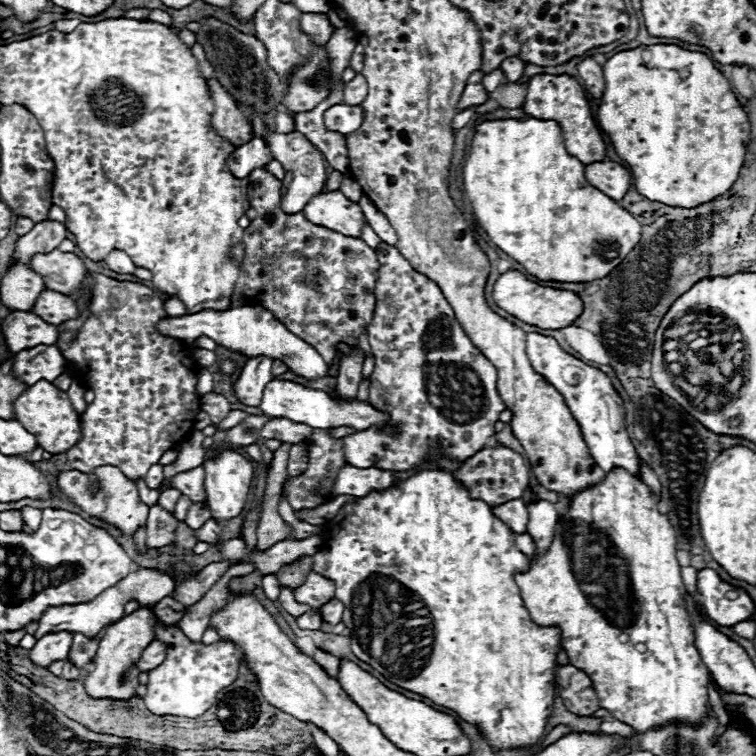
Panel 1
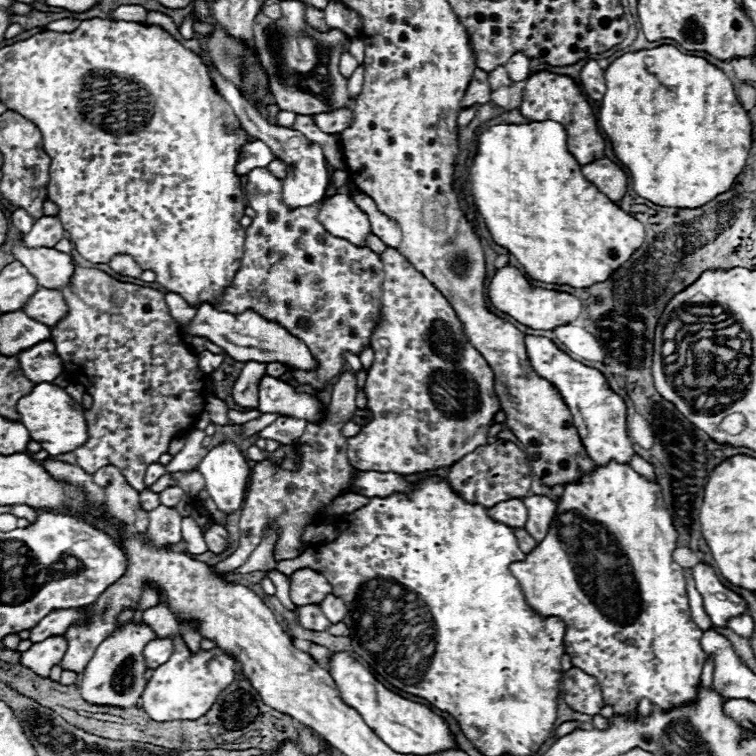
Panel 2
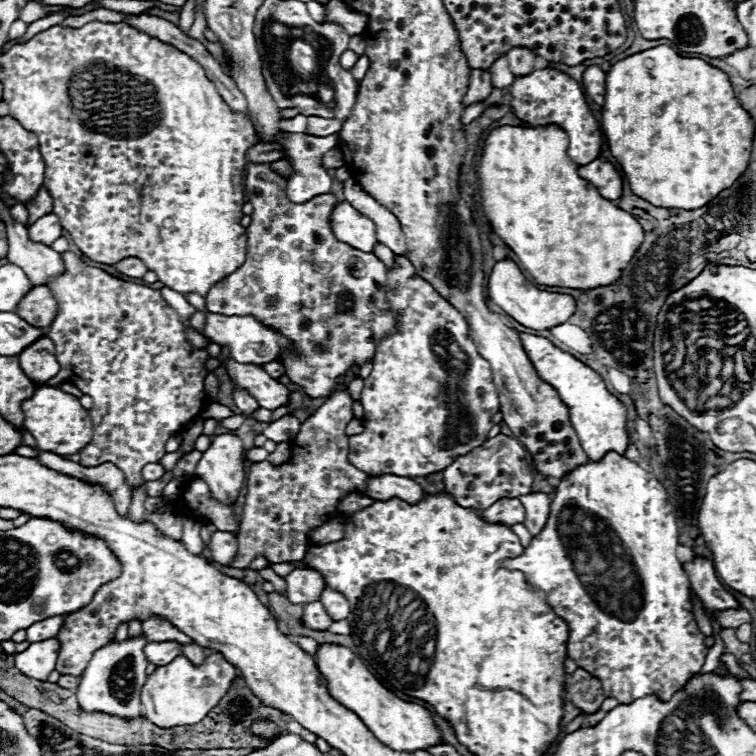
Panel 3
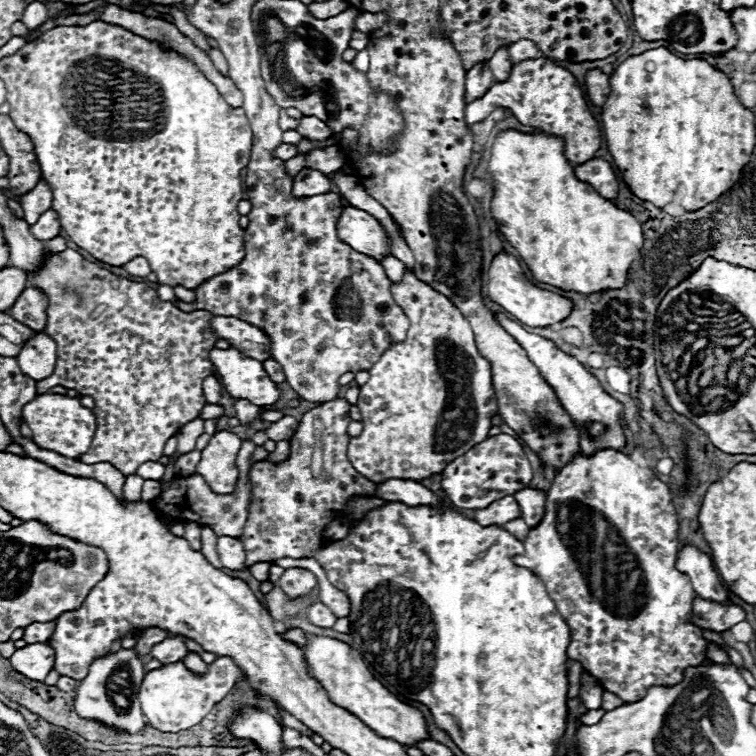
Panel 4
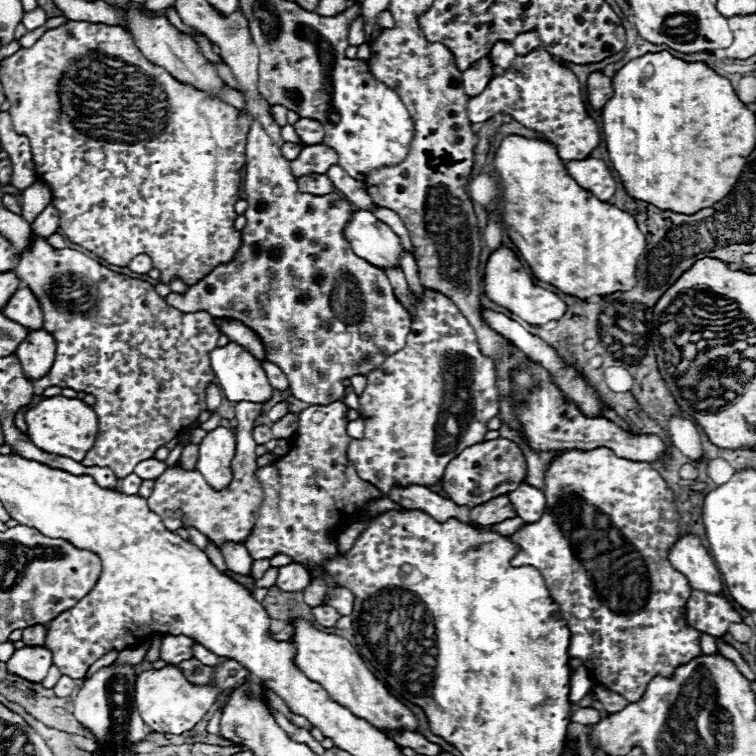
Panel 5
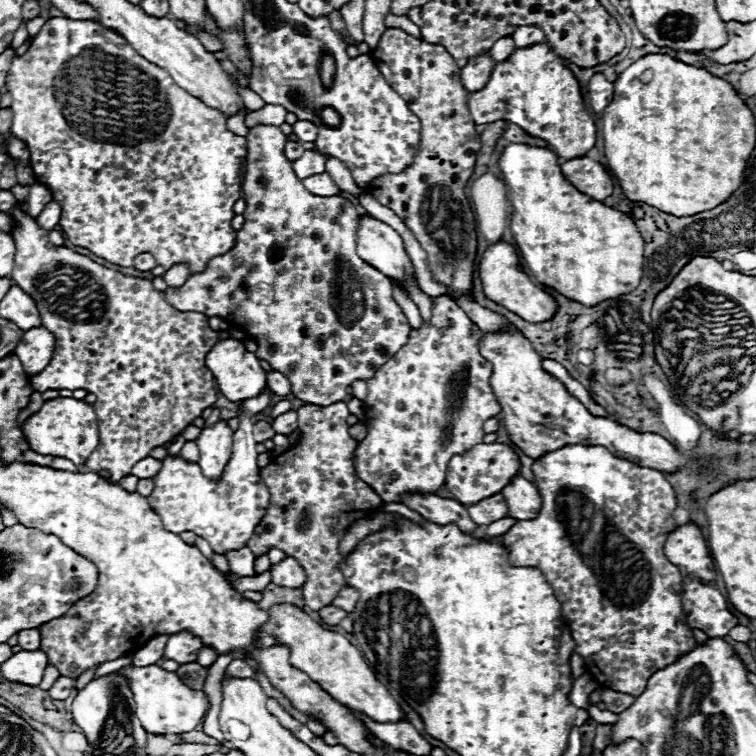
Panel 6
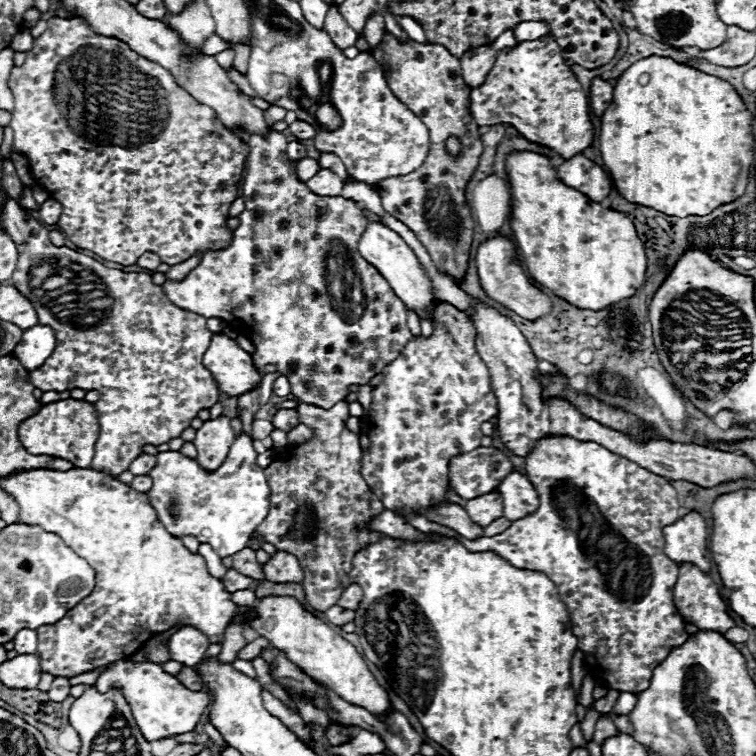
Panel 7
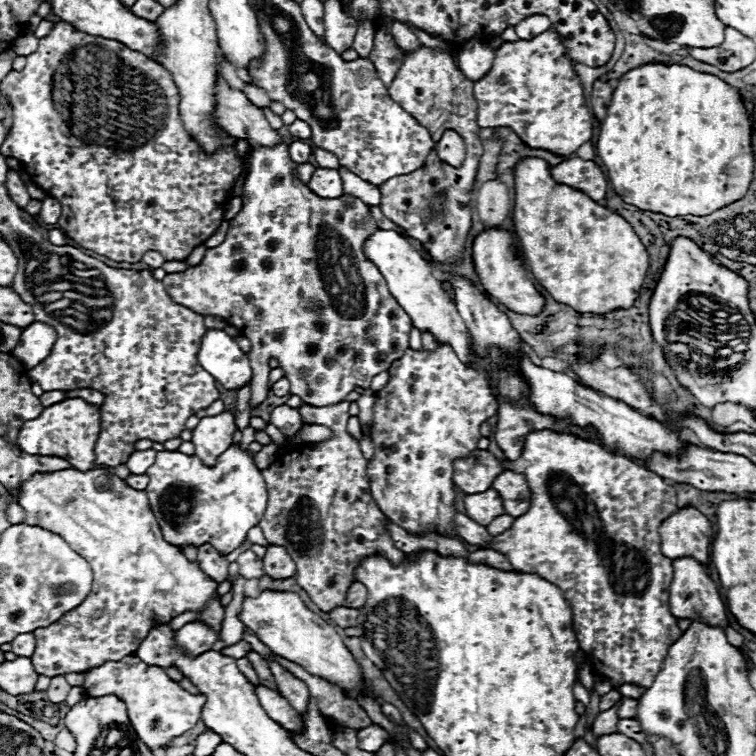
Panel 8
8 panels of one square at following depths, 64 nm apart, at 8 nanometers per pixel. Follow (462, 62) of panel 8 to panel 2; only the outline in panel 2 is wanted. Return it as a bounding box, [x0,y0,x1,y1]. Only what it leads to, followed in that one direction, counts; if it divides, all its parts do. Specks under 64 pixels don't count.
[462,68,490,108]

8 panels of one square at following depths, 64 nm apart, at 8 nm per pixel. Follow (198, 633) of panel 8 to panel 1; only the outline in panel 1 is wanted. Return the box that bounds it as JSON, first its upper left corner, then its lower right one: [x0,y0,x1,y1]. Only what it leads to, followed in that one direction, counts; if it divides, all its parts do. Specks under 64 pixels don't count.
[138,640,166,672]

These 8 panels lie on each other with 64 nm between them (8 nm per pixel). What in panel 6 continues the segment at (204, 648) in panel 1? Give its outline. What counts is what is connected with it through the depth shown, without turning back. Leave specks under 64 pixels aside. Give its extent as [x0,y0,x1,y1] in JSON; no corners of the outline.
[120,660,254,736]

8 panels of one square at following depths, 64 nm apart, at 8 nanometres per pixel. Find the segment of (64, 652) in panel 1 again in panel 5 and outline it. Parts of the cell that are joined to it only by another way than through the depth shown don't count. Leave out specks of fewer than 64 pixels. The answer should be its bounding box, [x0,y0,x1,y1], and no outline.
[6,646,52,682]

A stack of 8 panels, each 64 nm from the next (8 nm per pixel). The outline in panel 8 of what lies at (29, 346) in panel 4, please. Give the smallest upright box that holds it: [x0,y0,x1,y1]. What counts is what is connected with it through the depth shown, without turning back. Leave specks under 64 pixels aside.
[12,322,56,368]

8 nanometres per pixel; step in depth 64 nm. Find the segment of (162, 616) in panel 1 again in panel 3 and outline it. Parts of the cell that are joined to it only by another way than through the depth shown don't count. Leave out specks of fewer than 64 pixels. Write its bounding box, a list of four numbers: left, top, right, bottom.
[142,616,190,644]

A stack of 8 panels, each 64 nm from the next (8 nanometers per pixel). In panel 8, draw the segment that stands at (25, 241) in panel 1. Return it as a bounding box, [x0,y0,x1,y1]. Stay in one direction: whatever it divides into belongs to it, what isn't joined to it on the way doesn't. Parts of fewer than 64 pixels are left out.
[40,198,62,224]

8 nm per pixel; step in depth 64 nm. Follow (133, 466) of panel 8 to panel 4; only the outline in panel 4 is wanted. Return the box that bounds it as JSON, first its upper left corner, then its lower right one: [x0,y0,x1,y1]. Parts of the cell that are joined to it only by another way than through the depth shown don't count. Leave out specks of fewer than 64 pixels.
[136,462,164,480]

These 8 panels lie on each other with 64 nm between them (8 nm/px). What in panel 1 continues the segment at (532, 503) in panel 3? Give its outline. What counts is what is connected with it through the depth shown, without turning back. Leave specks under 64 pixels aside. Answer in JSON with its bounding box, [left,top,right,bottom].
[528,500,558,554]

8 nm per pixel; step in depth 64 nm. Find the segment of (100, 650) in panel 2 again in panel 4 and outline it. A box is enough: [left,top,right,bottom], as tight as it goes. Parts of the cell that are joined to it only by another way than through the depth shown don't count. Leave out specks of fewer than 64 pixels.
[74,648,146,734]

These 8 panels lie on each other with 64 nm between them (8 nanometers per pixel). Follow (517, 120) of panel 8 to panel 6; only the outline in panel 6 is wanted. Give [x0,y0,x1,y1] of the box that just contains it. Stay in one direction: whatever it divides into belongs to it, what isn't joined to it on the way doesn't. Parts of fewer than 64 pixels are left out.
[468,42,596,160]

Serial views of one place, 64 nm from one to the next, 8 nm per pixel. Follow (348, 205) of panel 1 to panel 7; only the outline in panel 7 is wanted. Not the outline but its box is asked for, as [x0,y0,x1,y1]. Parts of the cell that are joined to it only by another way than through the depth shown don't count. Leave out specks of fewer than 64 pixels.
[358,222,436,318]

